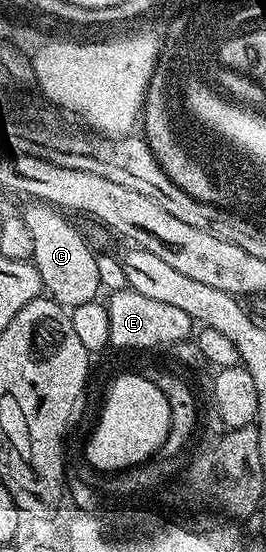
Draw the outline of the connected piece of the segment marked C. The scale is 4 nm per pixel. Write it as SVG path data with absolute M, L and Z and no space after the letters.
M42 199L30 200L28 204L19 216L27 223L31 240L35 242L31 260L39 271L44 292L62 307L98 300L103 289L96 266L98 254L89 250L84 235L65 218L68 216L60 208Z

